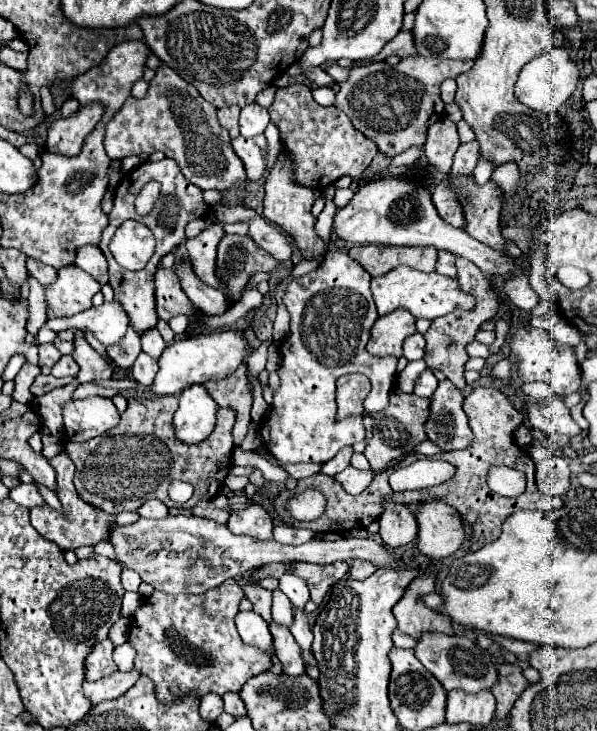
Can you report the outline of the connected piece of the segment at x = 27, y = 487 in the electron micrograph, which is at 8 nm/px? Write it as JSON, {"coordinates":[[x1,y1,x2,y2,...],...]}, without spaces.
{"coordinates":[[21,483,19,487,11,489,9,497,15,501,15,503,21,503,23,507,43,507,45,505,45,499,43,495,39,493,39,489,33,485,33,483]]}

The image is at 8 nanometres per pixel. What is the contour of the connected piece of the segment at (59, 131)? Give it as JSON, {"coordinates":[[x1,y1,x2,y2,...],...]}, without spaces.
{"coordinates":[[91,103,87,107,81,107,75,115,51,123,45,149,49,153,77,157,83,147,83,141,95,129,101,115,103,115,101,103]]}

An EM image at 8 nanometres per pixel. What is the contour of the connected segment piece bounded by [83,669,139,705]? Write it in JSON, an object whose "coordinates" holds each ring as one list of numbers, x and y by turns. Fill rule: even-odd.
{"coordinates":[[135,669,131,673,115,671,111,677,99,679,95,683,83,683,83,695,91,701,91,705,97,705,107,699,121,697,127,689,135,685,137,679,139,679,139,673]]}

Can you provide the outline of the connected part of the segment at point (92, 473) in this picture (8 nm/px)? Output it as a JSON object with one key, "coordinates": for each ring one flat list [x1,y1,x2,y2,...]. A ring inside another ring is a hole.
{"coordinates":[[133,397,127,403,127,411,121,415,121,421,117,425,117,431,113,433,105,433,99,435,95,439,89,439,85,443,65,443,65,453,71,457,71,461,75,463,75,489,79,493,81,499,85,499,85,503,105,511,105,513,119,513,119,511,137,511,145,501,151,499,159,499,163,501,167,507,183,507,183,509,193,509,197,505,197,501,203,499,213,499,227,473,231,467,231,453,233,453,233,425,237,421,237,413,231,407,219,407,217,409,217,425,215,431,201,441,199,445,185,445,181,443,175,433,173,433,173,413,177,411,177,397],[173,481,185,481,191,483,195,487,193,497,179,505,175,501,171,501,169,497,169,485]]}

